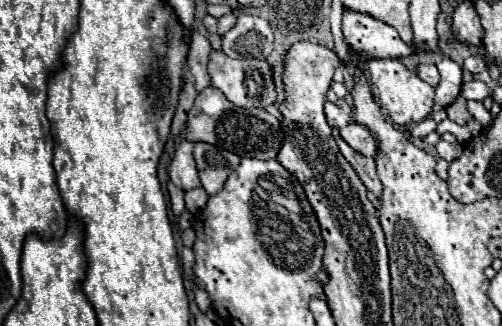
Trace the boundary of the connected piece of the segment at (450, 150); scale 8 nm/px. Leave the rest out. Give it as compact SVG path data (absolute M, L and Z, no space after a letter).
M439 140L439 150L437 150L437 154L439 154L441 158L445 158L447 162L453 162L461 152L463 152L463 148L461 148L459 144L449 144L449 142Z

